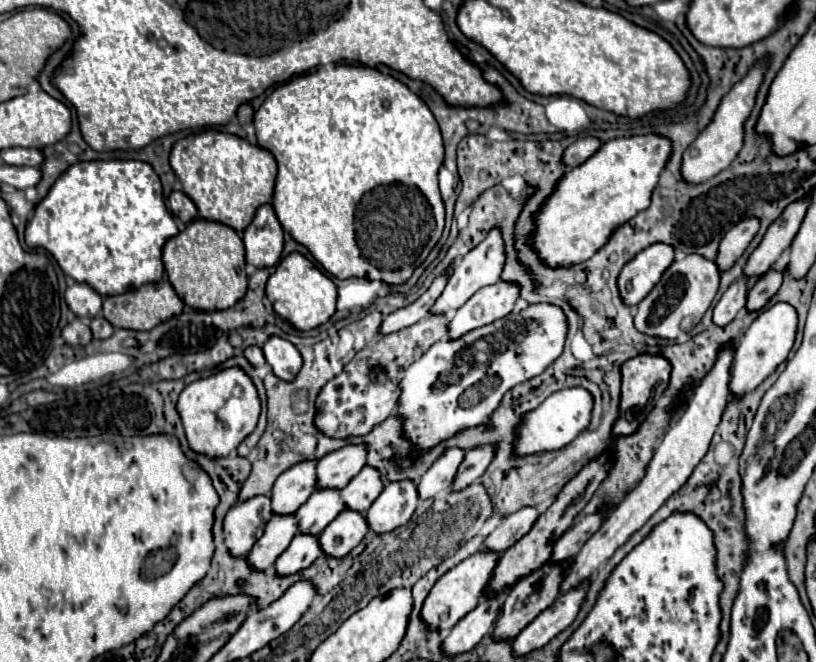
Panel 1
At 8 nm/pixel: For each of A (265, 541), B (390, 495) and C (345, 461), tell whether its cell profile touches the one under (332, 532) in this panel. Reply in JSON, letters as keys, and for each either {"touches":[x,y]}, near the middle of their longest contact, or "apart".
{"A":"apart","B":{"touches":[366,523]},"C":"apart"}

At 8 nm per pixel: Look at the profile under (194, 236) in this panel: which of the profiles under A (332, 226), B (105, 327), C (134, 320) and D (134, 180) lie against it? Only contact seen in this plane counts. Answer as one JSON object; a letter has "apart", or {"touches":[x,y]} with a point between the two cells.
{"A":"apart","B":"apart","C":{"touches":[175,290]},"D":{"touches":[162,252]}}

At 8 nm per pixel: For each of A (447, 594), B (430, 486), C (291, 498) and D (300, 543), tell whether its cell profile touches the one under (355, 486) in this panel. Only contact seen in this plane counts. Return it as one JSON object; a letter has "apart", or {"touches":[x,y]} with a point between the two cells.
{"A":"apart","B":"apart","C":"apart","D":"apart"}

